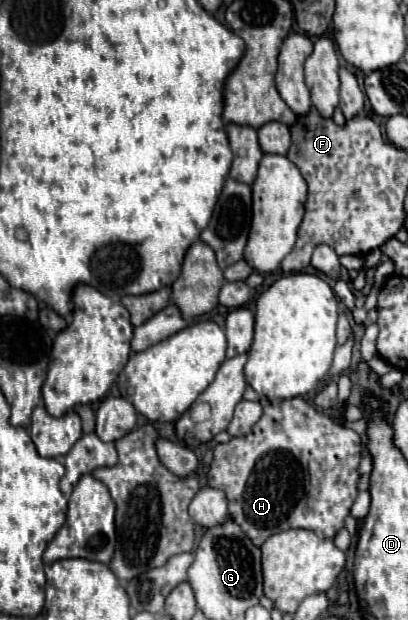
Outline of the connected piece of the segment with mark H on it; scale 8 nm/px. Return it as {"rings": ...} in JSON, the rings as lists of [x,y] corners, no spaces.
{"rings":[[[295,397],[263,407],[263,415],[253,425],[251,433],[217,445],[207,483],[227,493],[231,519],[241,525],[257,547],[261,547],[271,535],[287,529],[309,529],[319,537],[333,539],[343,527],[343,519],[349,515],[349,509],[357,497],[359,459],[361,437],[355,431],[333,423],[331,417],[317,411],[303,397]]]}

